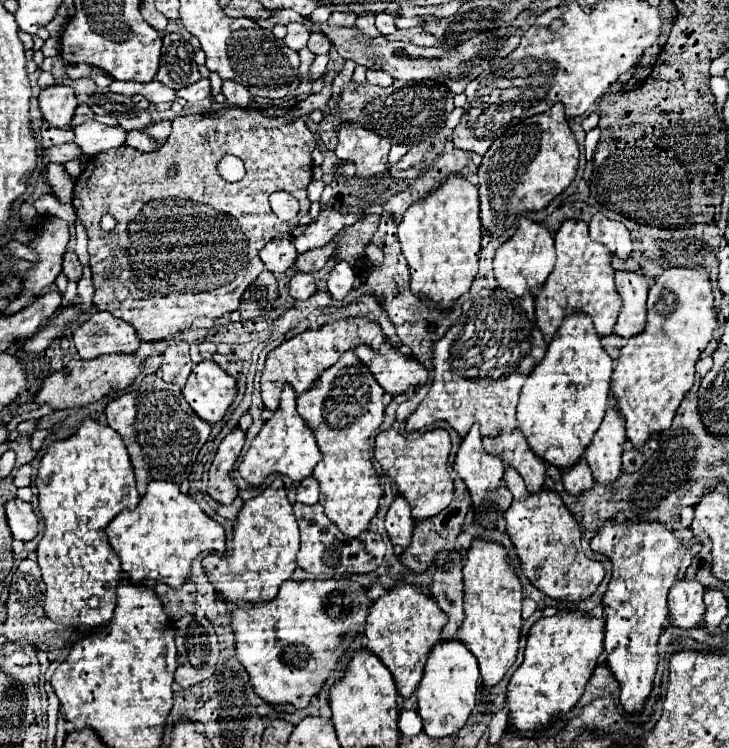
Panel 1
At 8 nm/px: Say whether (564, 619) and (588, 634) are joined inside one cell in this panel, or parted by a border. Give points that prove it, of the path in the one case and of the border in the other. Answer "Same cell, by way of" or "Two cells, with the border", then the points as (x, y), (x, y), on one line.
Same cell, by way of (576, 629)

